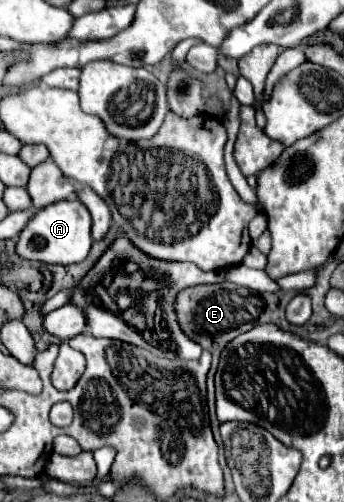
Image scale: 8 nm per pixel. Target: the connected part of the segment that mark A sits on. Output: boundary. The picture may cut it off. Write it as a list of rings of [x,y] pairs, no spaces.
[[[58,201],[44,209],[38,209],[30,223],[22,229],[22,235],[16,243],[16,255],[28,261],[54,263],[54,265],[72,265],[80,263],[92,245],[90,237],[90,213],[80,201]]]

